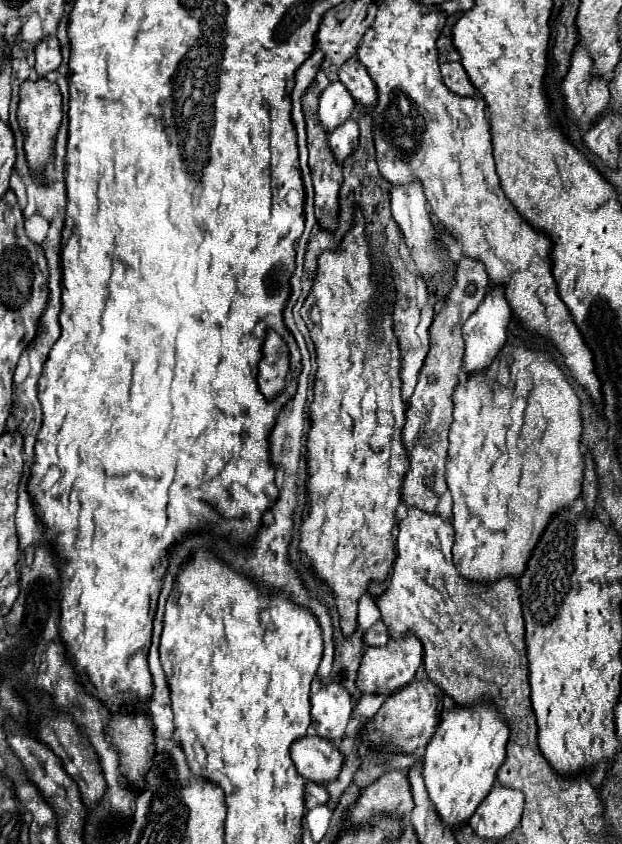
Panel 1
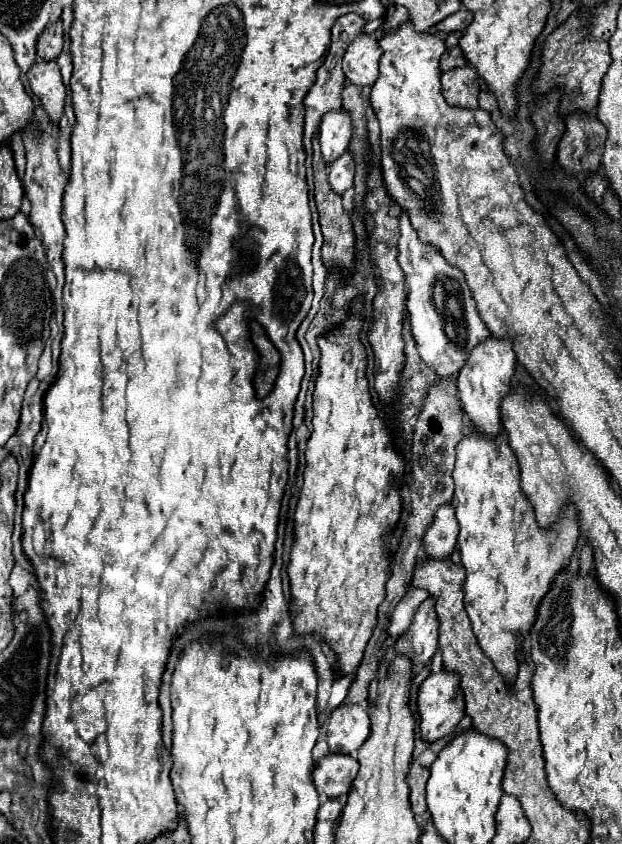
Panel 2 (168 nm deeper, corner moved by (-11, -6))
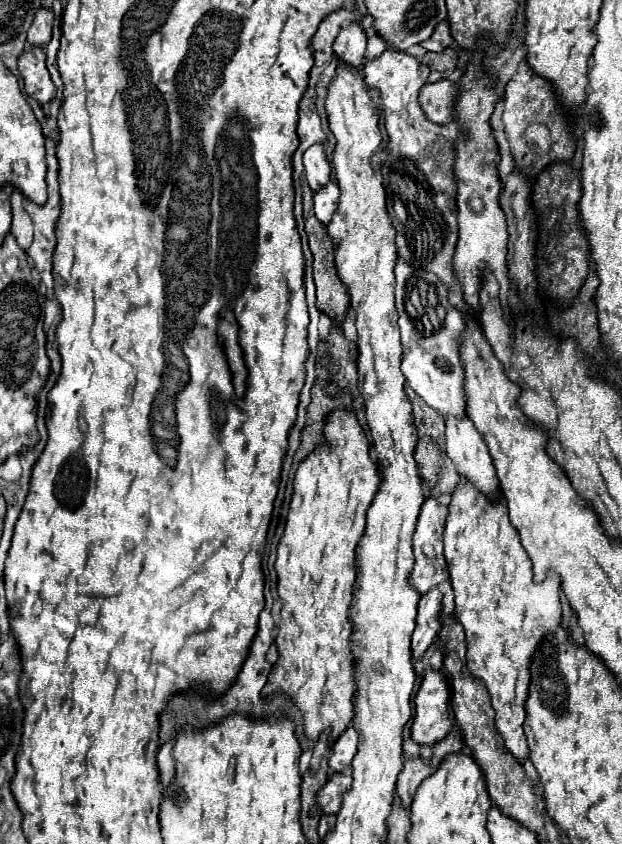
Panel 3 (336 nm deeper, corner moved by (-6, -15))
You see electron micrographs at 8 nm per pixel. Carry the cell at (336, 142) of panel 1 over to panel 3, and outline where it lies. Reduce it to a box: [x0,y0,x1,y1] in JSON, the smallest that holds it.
[313,182,339,224]

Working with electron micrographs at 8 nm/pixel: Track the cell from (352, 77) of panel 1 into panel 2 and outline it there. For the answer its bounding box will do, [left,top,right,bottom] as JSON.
[342,35,382,87]

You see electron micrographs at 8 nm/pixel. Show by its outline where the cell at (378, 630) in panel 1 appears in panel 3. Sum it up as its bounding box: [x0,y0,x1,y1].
[409,498,449,594]

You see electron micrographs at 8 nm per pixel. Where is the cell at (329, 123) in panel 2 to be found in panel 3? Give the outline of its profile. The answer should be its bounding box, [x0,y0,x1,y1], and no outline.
[303,142,331,192]

